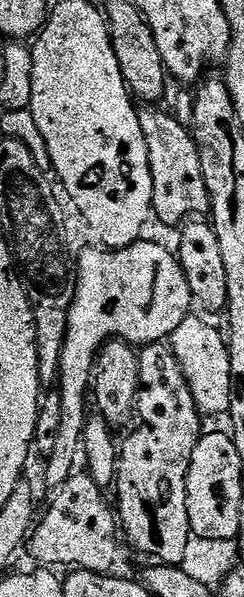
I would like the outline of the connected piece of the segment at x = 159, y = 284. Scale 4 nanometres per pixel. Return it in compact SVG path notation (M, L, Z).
M141 238L135 244L125 248L109 250L103 246L88 248L84 253L79 253L76 265L76 293L70 308L68 329L64 339L64 348L60 351L60 379L58 393L61 396L62 418L61 434L52 456L47 457L48 480L53 486L59 486L68 481L73 475L76 456L81 455L82 441L84 438L84 421L90 408L90 389L94 384L94 369L96 357L100 355L101 348L109 340L115 338L124 340L133 346L145 344L158 344L167 341L178 326L193 311L194 301L190 294L190 286L186 282L186 274L182 270L179 259L172 256L160 244L155 244L149 238Z

